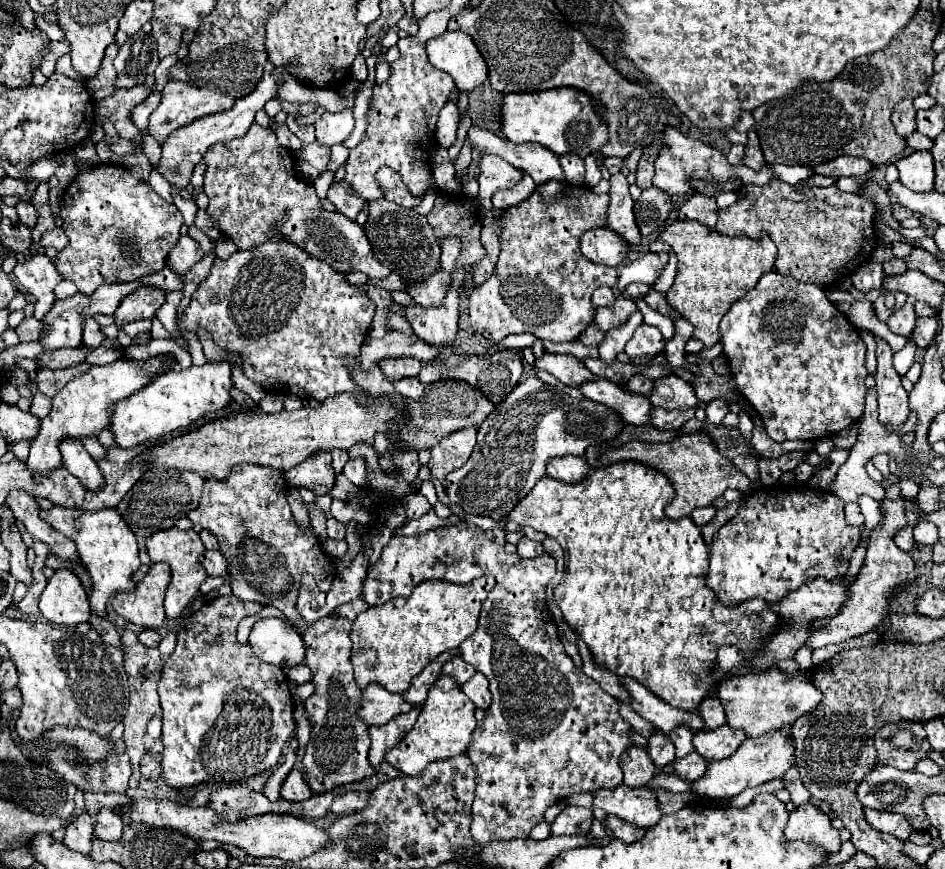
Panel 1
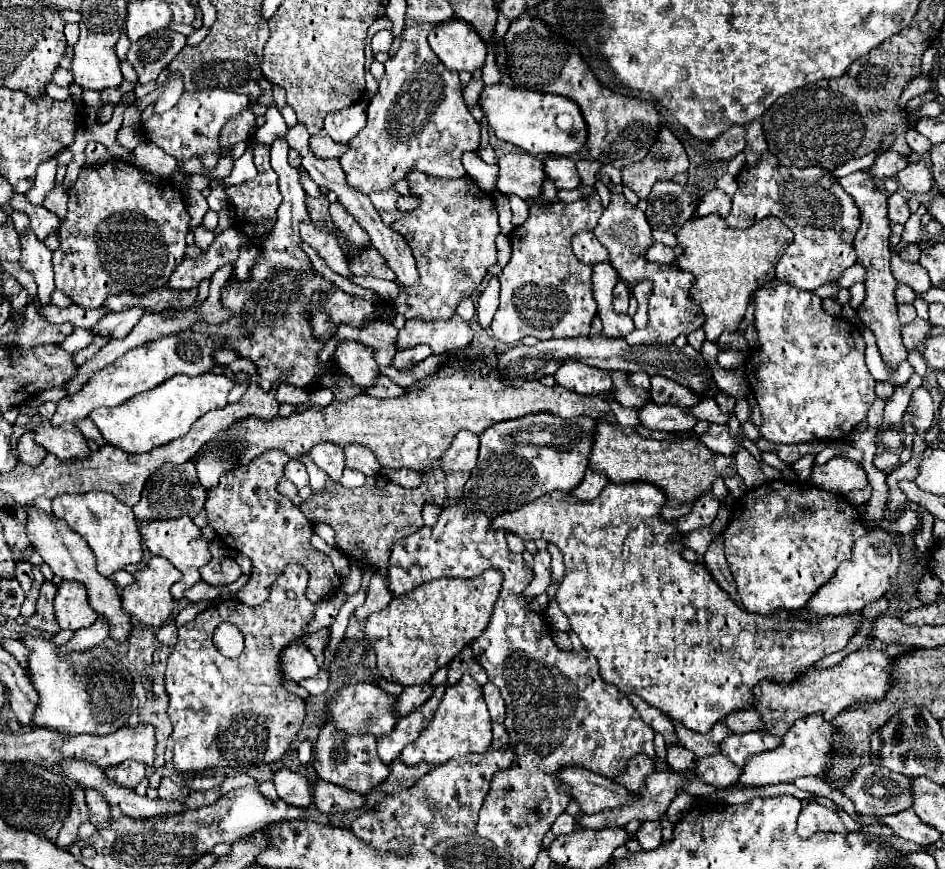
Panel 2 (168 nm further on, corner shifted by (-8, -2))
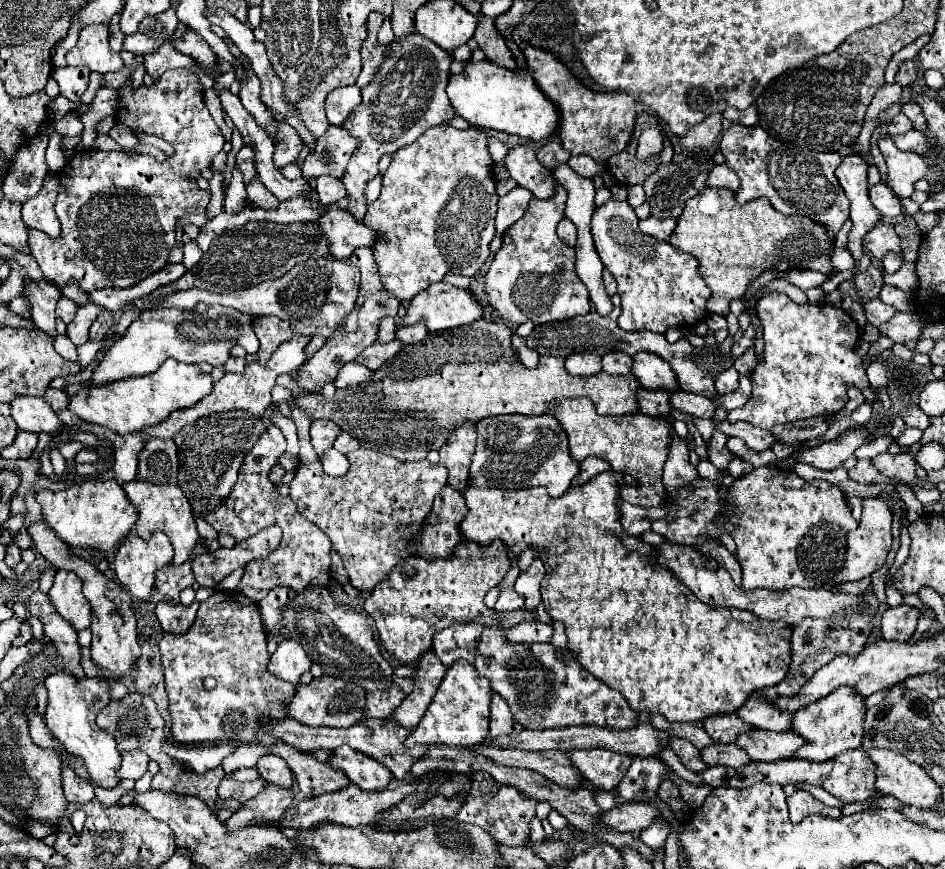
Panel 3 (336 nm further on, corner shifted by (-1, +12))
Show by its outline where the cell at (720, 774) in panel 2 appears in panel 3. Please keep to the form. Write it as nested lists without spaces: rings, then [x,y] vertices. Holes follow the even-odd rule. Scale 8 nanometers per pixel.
[[[713,744],[701,750],[701,758],[707,766],[729,766],[729,768],[739,768],[741,764],[749,762],[749,756],[745,750],[737,748],[735,744]]]

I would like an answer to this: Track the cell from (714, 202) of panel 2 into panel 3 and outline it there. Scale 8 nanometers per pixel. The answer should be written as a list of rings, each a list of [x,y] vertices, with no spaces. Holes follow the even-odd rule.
[[[723,164],[723,166],[715,166],[711,172],[709,172],[709,178],[707,178],[707,186],[709,188],[727,188],[727,190],[737,190],[739,188],[739,180],[737,176],[733,176],[733,172],[729,172],[729,168]]]

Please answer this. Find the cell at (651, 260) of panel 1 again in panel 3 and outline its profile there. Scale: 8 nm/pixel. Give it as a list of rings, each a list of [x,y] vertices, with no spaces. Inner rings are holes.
[[[649,216],[645,220],[639,220],[639,230],[647,236],[653,236],[657,240],[669,240],[669,236],[673,234],[675,230],[675,218],[669,218],[669,220],[661,220],[661,218],[655,218],[655,216]]]

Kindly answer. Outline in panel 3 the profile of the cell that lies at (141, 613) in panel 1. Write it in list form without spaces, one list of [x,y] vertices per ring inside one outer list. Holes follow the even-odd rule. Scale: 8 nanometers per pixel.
[[[129,536],[121,548],[115,554],[113,566],[115,566],[115,576],[119,584],[135,598],[139,600],[149,600],[151,594],[155,592],[155,572],[167,564],[171,564],[173,558],[173,546],[169,544],[167,536],[153,536],[153,540],[141,540],[139,536]]]

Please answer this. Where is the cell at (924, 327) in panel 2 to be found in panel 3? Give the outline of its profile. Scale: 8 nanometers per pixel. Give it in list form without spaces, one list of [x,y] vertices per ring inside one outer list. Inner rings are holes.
[[[879,298],[873,300],[873,304],[865,304],[865,314],[867,314],[867,322],[873,326],[885,324],[887,320],[891,320],[895,316],[897,310],[893,310],[891,306],[883,304]]]

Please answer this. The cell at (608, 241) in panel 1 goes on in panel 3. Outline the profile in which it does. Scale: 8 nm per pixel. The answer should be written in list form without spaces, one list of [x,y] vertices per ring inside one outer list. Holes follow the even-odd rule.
[[[563,218],[563,220],[559,222],[559,226],[557,226],[557,236],[559,236],[567,246],[575,246],[575,242],[577,242],[577,228],[575,228],[575,224],[573,224],[571,220]]]

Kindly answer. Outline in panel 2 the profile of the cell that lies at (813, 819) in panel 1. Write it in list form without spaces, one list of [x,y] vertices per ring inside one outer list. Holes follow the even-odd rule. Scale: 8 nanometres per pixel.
[[[810,802],[806,808],[802,808],[802,812],[798,816],[798,834],[802,838],[808,838],[816,832],[846,834],[848,830],[844,828],[844,824],[836,812],[828,810],[826,806],[822,806],[818,802]]]

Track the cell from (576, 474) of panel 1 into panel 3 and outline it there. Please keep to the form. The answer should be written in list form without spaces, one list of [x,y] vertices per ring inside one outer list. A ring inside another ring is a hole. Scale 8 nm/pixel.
[[[589,456],[583,462],[579,462],[579,474],[573,480],[573,486],[589,482],[593,476],[597,476],[597,474],[601,474],[605,470],[609,470],[609,462],[605,462],[601,458],[595,458],[595,456]]]

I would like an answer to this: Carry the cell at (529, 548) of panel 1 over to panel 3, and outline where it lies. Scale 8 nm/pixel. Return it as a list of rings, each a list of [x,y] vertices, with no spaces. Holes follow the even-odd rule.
[[[535,558],[533,564],[519,574],[519,578],[515,580],[515,592],[519,592],[521,596],[525,596],[525,608],[527,610],[535,610],[541,602],[541,592],[539,592],[539,584],[545,576],[545,564],[541,558]]]

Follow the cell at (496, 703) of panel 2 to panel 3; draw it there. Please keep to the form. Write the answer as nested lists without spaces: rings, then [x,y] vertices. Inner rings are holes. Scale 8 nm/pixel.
[[[493,692],[491,694],[491,724],[489,724],[489,736],[501,736],[509,734],[513,728],[513,716],[509,712],[509,706],[505,700]]]

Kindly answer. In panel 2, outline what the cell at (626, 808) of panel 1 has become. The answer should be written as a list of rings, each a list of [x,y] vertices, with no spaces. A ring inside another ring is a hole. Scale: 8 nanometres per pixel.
[[[574,766],[572,770],[560,772],[560,782],[570,786],[572,800],[578,802],[582,814],[596,814],[602,810],[618,808],[634,798],[624,786],[588,770],[576,770]]]

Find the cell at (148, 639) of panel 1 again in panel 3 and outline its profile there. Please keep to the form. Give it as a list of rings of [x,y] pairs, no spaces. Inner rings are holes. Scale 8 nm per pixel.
[[[161,600],[155,606],[155,616],[161,622],[161,628],[165,632],[185,632],[185,628],[189,628],[189,624],[193,624],[197,608],[199,608],[199,602],[193,602],[187,608],[181,602],[173,604],[173,602]]]

